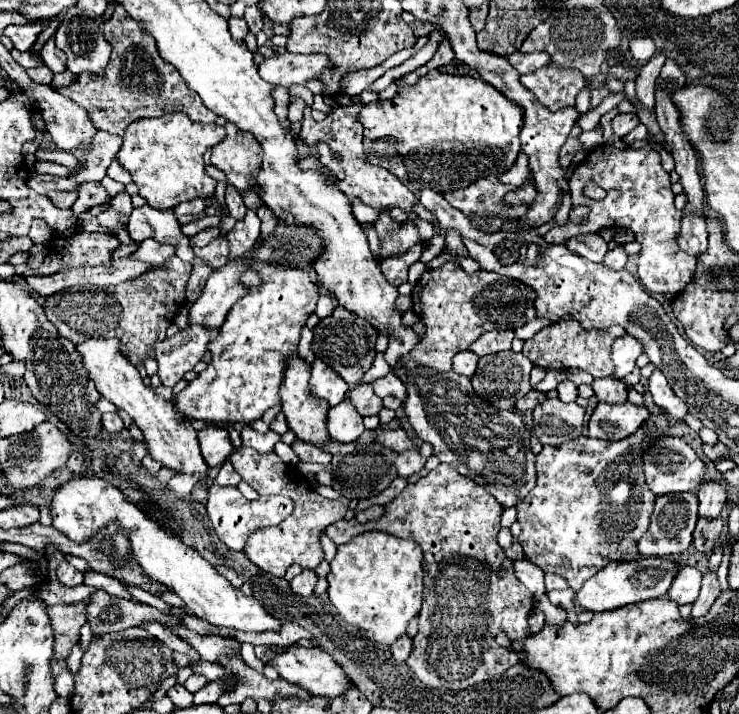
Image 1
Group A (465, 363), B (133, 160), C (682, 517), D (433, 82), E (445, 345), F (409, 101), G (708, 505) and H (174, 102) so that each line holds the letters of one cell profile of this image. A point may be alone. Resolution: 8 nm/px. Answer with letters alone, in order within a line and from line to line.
A
B
C
D F
E
G
H

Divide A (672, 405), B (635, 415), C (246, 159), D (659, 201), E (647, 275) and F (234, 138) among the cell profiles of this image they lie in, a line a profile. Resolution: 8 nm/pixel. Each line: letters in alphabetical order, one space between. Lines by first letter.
A
B
C F
D E

